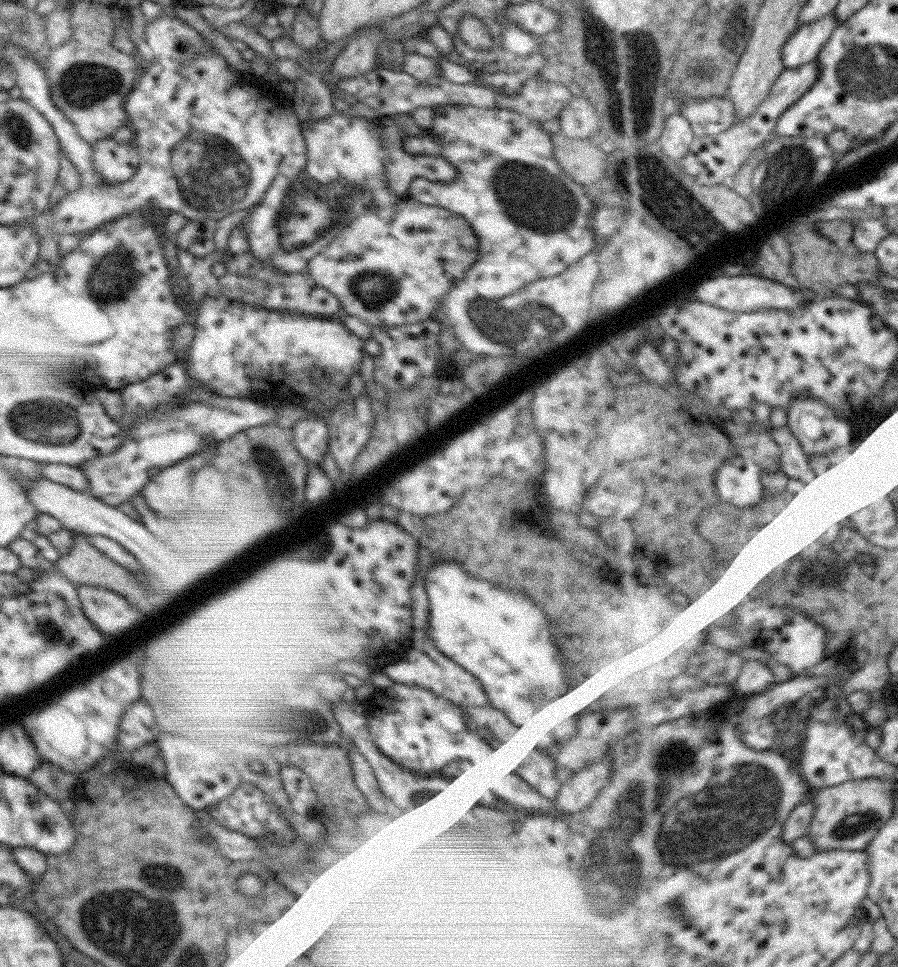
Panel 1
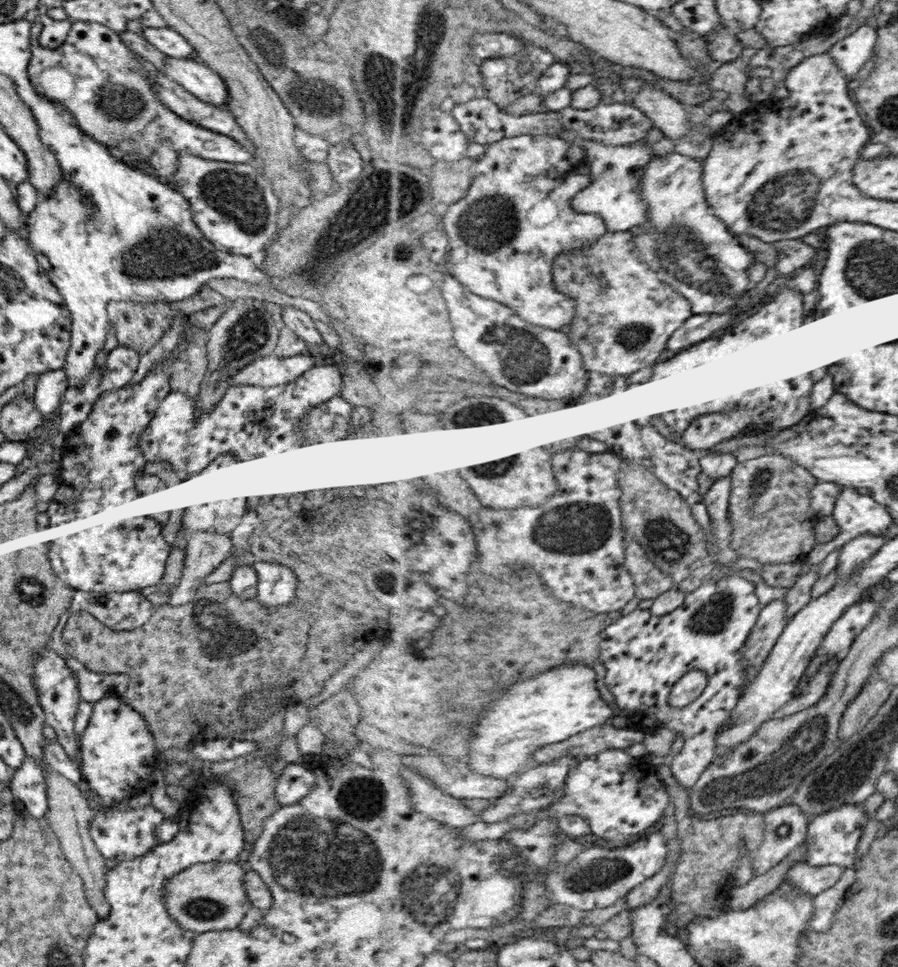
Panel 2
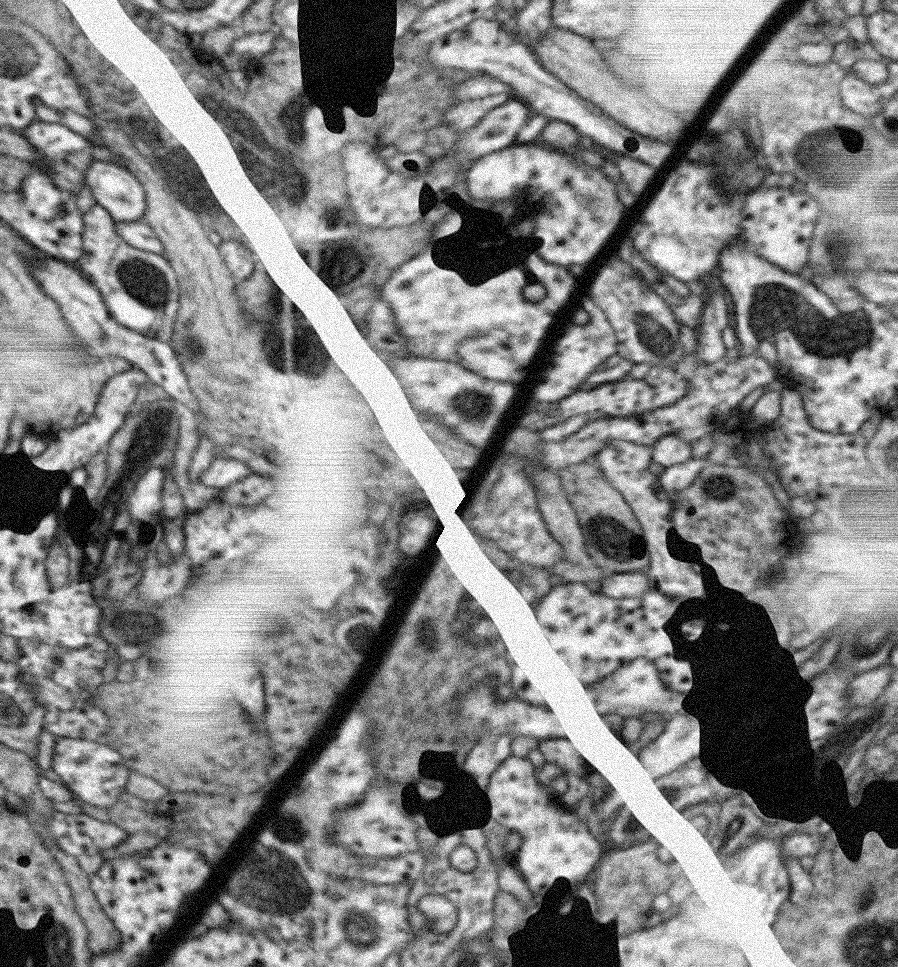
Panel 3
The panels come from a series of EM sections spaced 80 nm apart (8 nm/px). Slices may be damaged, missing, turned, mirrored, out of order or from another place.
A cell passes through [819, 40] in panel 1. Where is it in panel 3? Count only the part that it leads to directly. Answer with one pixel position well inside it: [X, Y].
[116, 190]

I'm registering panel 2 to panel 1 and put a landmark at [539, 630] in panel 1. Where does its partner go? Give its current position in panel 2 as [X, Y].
[485, 702]

